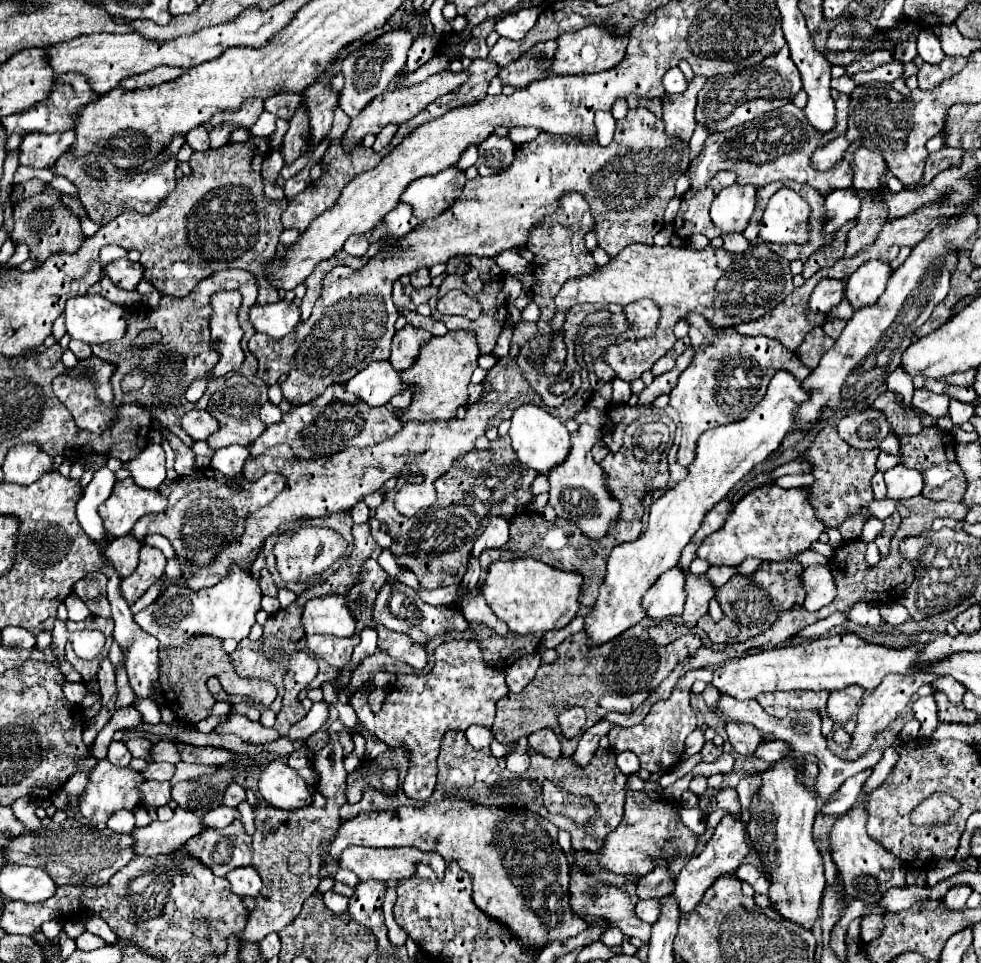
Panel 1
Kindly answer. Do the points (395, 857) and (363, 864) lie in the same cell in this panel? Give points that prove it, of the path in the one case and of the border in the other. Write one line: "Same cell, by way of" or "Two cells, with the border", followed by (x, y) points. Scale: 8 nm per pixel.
Same cell, by way of (379, 862)

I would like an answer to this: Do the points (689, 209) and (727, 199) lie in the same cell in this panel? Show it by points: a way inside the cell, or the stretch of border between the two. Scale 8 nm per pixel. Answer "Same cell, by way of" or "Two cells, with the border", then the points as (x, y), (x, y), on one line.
Two cells, with the border (721, 233), (721, 230), (716, 228), (716, 225), (712, 222), (709, 211), (714, 198), (724, 188), (737, 183)

